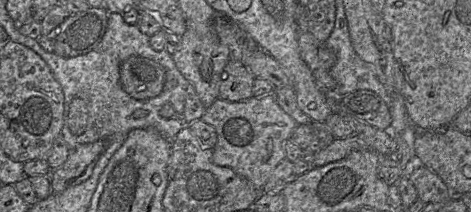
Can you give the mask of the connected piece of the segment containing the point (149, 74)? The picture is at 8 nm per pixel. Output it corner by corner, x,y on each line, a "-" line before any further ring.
131,56
121,64
120,83
131,97
137,100
151,99
162,92
165,71
152,59

